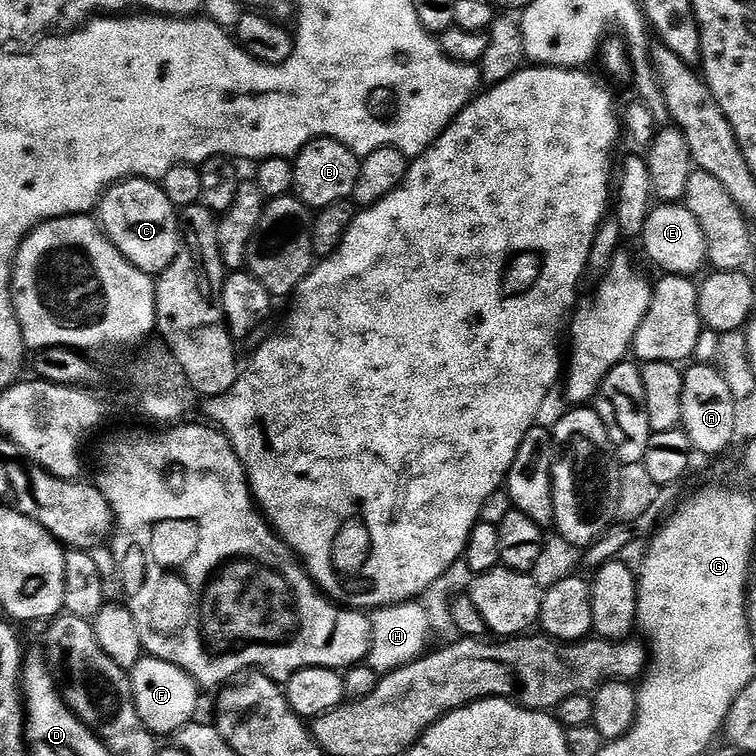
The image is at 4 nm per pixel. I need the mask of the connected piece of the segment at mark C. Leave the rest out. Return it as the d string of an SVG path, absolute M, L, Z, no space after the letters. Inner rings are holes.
M129 178L113 184L98 205L100 227L118 250L138 270L149 274L165 272L182 251L182 216L154 180Z

